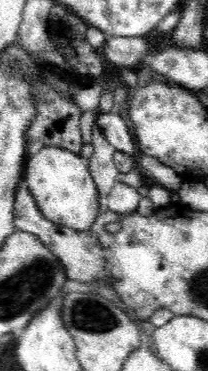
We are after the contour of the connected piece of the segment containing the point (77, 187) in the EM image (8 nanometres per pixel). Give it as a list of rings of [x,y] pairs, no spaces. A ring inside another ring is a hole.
[[[43,147],[27,157],[23,182],[28,185],[43,216],[57,225],[88,231],[100,213],[99,191],[87,160],[66,148]]]

